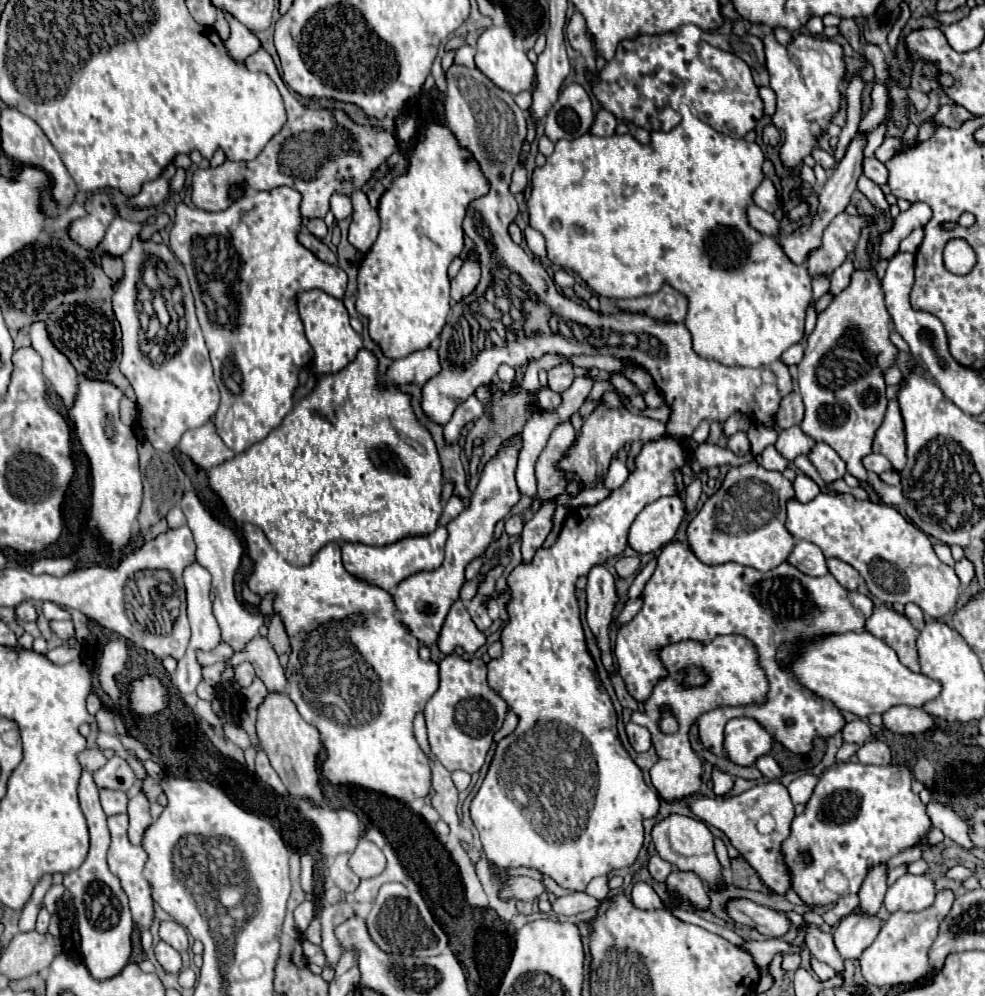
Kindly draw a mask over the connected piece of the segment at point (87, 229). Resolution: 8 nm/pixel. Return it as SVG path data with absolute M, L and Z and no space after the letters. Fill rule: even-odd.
M92 194L92 198L86 202L86 210L88 218L78 218L72 222L70 238L86 250L94 250L108 230L116 210L106 194Z

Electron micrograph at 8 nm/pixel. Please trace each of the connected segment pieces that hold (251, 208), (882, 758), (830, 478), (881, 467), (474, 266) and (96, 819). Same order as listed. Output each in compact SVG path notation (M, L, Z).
M288 186L270 192L246 190L228 210L222 212L188 208L182 202L176 208L174 226L170 230L170 250L188 272L198 320L222 396L212 422L222 442L234 454L242 454L248 446L264 440L294 408L292 396L298 388L298 374L312 362L312 346L304 334L296 296L304 290L318 288L328 296L342 298L346 290L346 272L338 266L320 262L298 242L296 234L302 222L300 202L302 196Z
M868 740L864 742L858 752L856 752L858 760L862 764L890 764L892 762L892 754L890 754L890 748L884 744L884 742L878 742L878 740Z
M816 442L814 450L808 454L808 458L812 460L812 464L816 466L816 470L820 472L822 480L826 484L832 484L836 480L840 480L846 474L846 464L840 460L840 456L824 442Z
M868 454L864 458L864 466L868 472L876 472L876 474L882 474L886 470L892 470L892 464L888 462L888 458L880 456L880 454Z
M468 252L464 258L464 266L460 268L458 276L452 280L452 300L460 302L464 296L468 296L480 282L480 264L474 252Z
M82 772L80 786L78 786L78 796L80 796L80 808L86 816L88 830L90 830L90 852L84 860L84 864L78 870L72 870L64 876L64 888L70 892L70 904L76 914L76 926L80 932L80 952L84 958L86 968L96 980L112 978L116 976L130 958L132 942L132 914L128 908L128 898L124 890L120 888L120 880L108 870L106 864L106 850L110 846L110 834L106 826L106 814L100 806L98 800L98 788L92 780L90 772Z

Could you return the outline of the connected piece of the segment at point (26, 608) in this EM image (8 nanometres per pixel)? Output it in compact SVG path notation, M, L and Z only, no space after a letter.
M22 602L20 606L16 606L16 618L18 620L22 620L22 622L28 622L28 620L36 620L36 610L34 610L34 606L32 604L28 604L28 602Z

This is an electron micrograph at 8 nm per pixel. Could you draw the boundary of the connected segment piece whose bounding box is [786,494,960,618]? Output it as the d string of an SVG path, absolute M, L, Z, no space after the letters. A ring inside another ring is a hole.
M818 494L808 504L788 502L786 528L794 540L816 544L826 558L836 556L854 566L866 580L870 594L880 602L914 602L932 618L942 618L956 608L960 580L954 568L942 564L934 554L930 538L892 506L856 500L850 494Z

